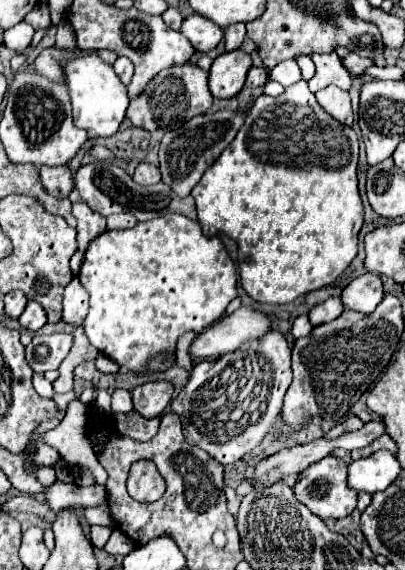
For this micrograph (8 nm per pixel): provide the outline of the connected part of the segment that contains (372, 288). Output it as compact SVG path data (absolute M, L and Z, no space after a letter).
M362 274L342 290L342 302L348 310L370 314L384 296L382 280L376 274Z

